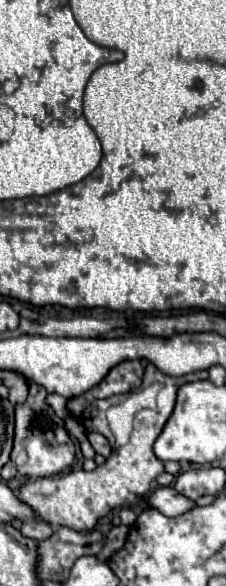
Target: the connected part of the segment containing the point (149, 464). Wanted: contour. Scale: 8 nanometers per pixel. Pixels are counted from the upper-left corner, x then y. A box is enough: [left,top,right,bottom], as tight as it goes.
[19,412,169,532]

